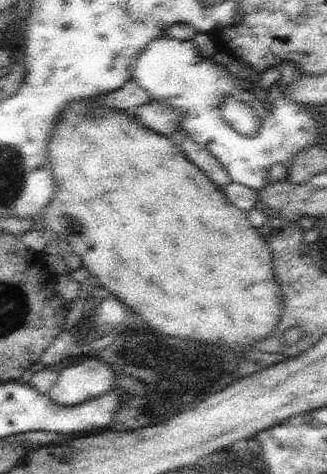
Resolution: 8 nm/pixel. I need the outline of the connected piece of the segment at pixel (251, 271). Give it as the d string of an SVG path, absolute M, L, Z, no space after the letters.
M95 97L73 100L59 116L55 129L51 132L47 154L52 176L57 184L57 193L52 195L43 214L47 233L60 234L66 243L70 243L73 253L82 259L82 268L94 276L100 286L120 298L121 302L130 306L136 315L152 328L180 338L194 338L203 343L214 343L236 348L237 351L253 348L259 340L272 334L282 316L282 300L280 281L274 273L274 257L267 242L266 230L254 228L249 219L249 212L240 210L232 204L223 188L219 187L204 170L195 165L171 136L158 134L149 129L132 110L118 110L101 105Z

